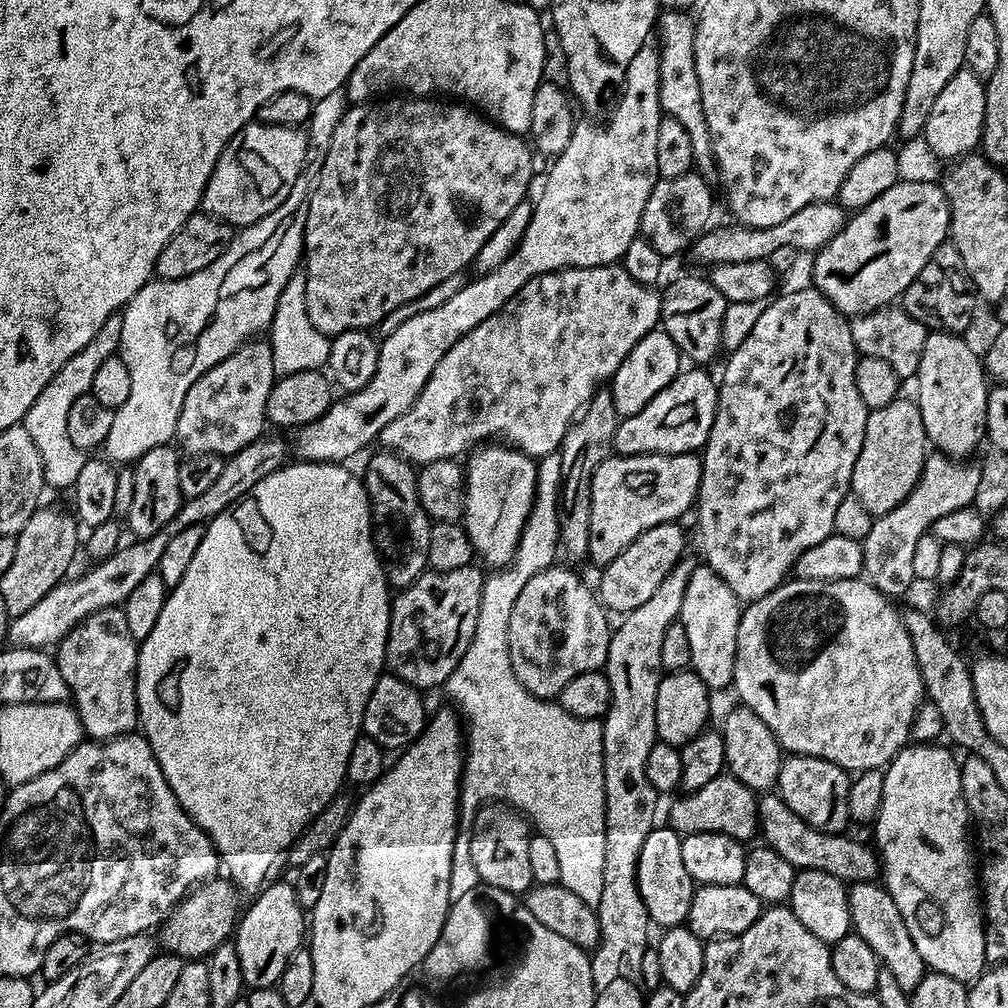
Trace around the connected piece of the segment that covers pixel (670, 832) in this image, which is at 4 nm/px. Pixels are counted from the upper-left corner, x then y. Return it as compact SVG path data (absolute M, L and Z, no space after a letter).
M667 826L653 828L646 842L642 842L636 881L642 902L646 902L648 919L655 927L657 924L660 930L679 928L687 921L694 882L690 874L686 874L686 865L682 862L682 837L679 832Z

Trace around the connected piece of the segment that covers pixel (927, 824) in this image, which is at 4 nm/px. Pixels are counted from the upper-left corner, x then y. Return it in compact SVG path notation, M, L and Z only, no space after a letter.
M909 743L892 759L892 763L887 765L884 773L882 806L880 807L880 813L876 815L874 821L874 829L876 828L876 844L874 843L874 848L880 857L883 887L890 894L890 898L894 898L894 906L898 906L899 912L902 913L902 922L906 922L906 930L910 930L910 938L914 938L914 947L918 949L918 954L922 954L925 965L931 971L941 972L955 980L974 982L986 970L984 959L986 954L984 925L986 921L982 907L982 888L978 883L978 860L974 855L973 845L970 843L970 817L968 807L964 805L962 782L960 781L961 761L959 759L955 760L946 749L940 747L939 743Z

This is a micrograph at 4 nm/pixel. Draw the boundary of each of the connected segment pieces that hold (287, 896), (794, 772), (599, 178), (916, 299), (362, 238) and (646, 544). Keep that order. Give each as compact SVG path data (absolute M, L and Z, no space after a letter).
M269 883L255 897L252 905L243 909L234 933L238 962L245 985L249 989L270 988L280 983L286 962L302 947L306 936L306 912L300 907L296 890L291 883Z
M788 754L780 761L780 773L776 788L778 794L810 826L823 832L843 833L849 827L848 799L852 781L849 773L834 762L817 756L797 756Z
M645 46L642 50L638 50L638 54L634 54L622 85L623 92L624 97L621 98L620 105L613 110L612 117L601 128L595 128L594 125L584 124L584 122L577 123L570 142L566 144L566 149L562 150L562 154L551 161L552 169L549 170L548 177L544 180L544 189L541 190L540 197L535 197L534 200L530 226L526 226L526 234L520 240L520 245L510 254L510 258L506 258L506 262L502 262L502 266L477 275L475 277L477 280L472 280L469 284L462 285L453 296L446 297L441 304L436 304L433 308L424 308L421 312L416 312L413 316L406 317L385 340L381 339L379 341L378 370L374 370L374 378L370 378L370 382L366 382L366 386L362 386L362 390L349 392L333 399L332 405L326 410L326 414L322 414L322 418L295 429L296 448L294 444L294 456L297 461L310 464L344 464L348 462L351 456L358 455L367 444L373 443L375 445L380 431L386 426L390 426L390 422L394 422L394 418L398 418L398 414L405 412L418 398L418 394L426 386L430 374L434 374L434 366L438 366L438 362L442 362L446 350L450 350L450 346L454 346L454 342L458 342L463 336L470 334L470 330L474 330L474 326L478 326L495 312L500 312L502 306L506 306L506 302L510 302L510 298L514 298L514 294L518 294L518 290L522 290L522 286L526 286L526 282L530 282L535 276L541 276L547 272L557 272L563 268L597 268L603 264L616 264L623 261L627 246L630 246L630 242L637 239L639 235L642 211L646 210L646 202L649 201L650 194L654 190L658 179L656 175L658 170L658 122L662 113L660 111L660 54L655 47Z
M945 242L930 254L930 262L918 270L918 278L906 286L902 297L902 306L910 318L922 322L934 332L967 333L972 324L972 311L978 305L976 287L970 282L970 274L966 274L966 265L962 263L962 254L951 242Z
M380 98L375 102L369 103L353 103L344 111L342 118L338 122L338 127L334 130L334 138L330 138L330 150L326 153L326 162L320 167L320 171L314 181L314 187L311 189L308 198L308 213L306 214L306 226L304 227L304 250L302 253L302 271L305 273L306 278L306 311L310 314L310 321L314 324L315 329L329 338L350 330L363 332L375 329L375 324L382 323L391 312L398 311L403 304L408 304L411 300L416 300L419 296L426 295L431 288L436 288L439 284L446 283L451 276L458 275L467 264L469 267L475 261L478 250L482 250L482 246L486 246L486 238L490 238L490 234L494 234L494 230L498 230L498 226L502 226L506 214L510 214L510 210L514 210L514 206L518 206L518 202L522 202L529 195L528 183L532 180L532 156L534 157L534 152L530 147L529 141L523 135L508 132L496 123L493 123L486 115L477 111L476 108L464 102L449 102L444 98L386 99L388 98Z
M676 522L662 526L650 526L650 530L646 530L646 534L638 534L638 538L634 538L634 542L630 542L630 546L626 546L626 550L622 550L622 554L618 554L618 558L614 558L614 562L610 562L603 568L599 573L598 599L609 613L627 614L638 610L638 606L642 606L642 602L647 602L654 595L654 590L658 590L658 585L664 581L666 574L670 574L670 570L674 570L676 563L685 559L684 547L687 546L688 540L684 537L680 526Z

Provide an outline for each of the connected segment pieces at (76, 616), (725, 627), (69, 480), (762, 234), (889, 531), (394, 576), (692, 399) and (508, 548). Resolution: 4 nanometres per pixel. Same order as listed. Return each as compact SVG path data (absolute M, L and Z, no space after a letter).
M261 438L227 457L218 479L204 493L198 494L198 498L184 500L178 514L174 514L174 518L170 518L170 522L166 522L166 526L162 526L158 534L140 538L129 548L116 549L108 557L93 563L92 572L61 580L58 586L54 586L54 590L50 590L50 594L46 594L46 598L39 600L31 610L26 610L26 614L11 617L7 643L14 648L48 650L59 645L63 636L75 624L81 624L90 614L98 610L121 607L124 600L130 598L130 593L138 587L138 582L155 573L158 558L162 558L162 553L166 551L166 545L170 538L174 538L174 534L182 534L186 526L207 525L208 521L222 514L222 510L226 510L231 504L237 504L255 484L262 482L262 478L285 467L289 459L287 456L290 456L289 445L287 448L280 440Z
M698 566L690 574L690 582L686 582L686 594L682 597L682 610L679 624L686 626L686 635L690 637L691 671L709 690L729 687L734 678L734 662L738 646L738 626L742 602L707 566Z
M113 310L110 318L106 318L102 325L102 330L98 330L98 334L94 334L94 338L90 338L90 342L86 342L86 346L82 346L82 350L78 350L78 354L74 354L74 358L70 358L70 362L66 362L66 366L62 366L58 374L54 374L54 378L50 378L46 390L42 390L38 398L34 398L34 406L30 406L23 418L24 429L30 434L30 438L34 438L34 446L38 446L44 483L49 489L71 489L76 483L78 473L82 471L86 454L74 446L74 442L70 442L70 434L66 431L66 418L70 414L70 406L74 406L74 401L91 393L94 373L101 368L102 362L119 353L123 317L123 311Z
M823 200L810 206L802 206L798 214L790 214L790 218L778 222L778 226L751 228L739 222L732 222L729 228L709 227L692 244L690 255L696 264L715 266L726 262L768 261L770 254L774 254L774 250L779 250L782 246L794 246L798 254L815 254L828 245L834 234L841 232L845 219L845 209L841 208L839 203Z
M929 454L929 456L924 460L924 469L922 470L922 474L920 475L920 480L916 484L916 489L914 489L914 491L912 491L908 495L908 497L905 498L904 501L902 501L902 503L899 504L899 506L897 506L897 508L895 508L894 510L890 510L886 514L875 517L875 519L873 519L872 525L870 526L870 534L866 534L866 538L862 542L864 545L863 575L866 577L868 583L873 584L876 587L876 589L880 591L882 595L887 596L889 598L897 598L896 596L900 596L906 593L911 588L911 586L913 587L915 585L916 581L913 578L915 543L918 542L919 538L929 535L932 525L941 523L941 521L943 521L945 518L951 516L954 510L962 510L963 508L969 507L969 505L973 503L975 494L977 493L977 489L978 489L980 468L977 467L976 464L974 466L968 463L972 463L972 462L965 462L963 459L953 458L943 454Z
M387 450L370 457L362 471L362 483L370 505L372 541L376 543L380 563L384 565L385 581L396 590L409 588L428 568L433 521L428 519L418 502L416 473L412 461Z
M692 366L681 371L638 414L623 417L614 434L613 449L622 456L646 456L649 454L695 453L703 449L708 440L710 426L714 426L714 414L718 402L718 384L707 376L705 369Z
M504 442L485 443L477 447L467 460L468 468L466 464L462 472L464 533L472 543L473 553L479 559L481 556L489 569L499 570L514 558L522 530L532 513L538 464L533 457Z

